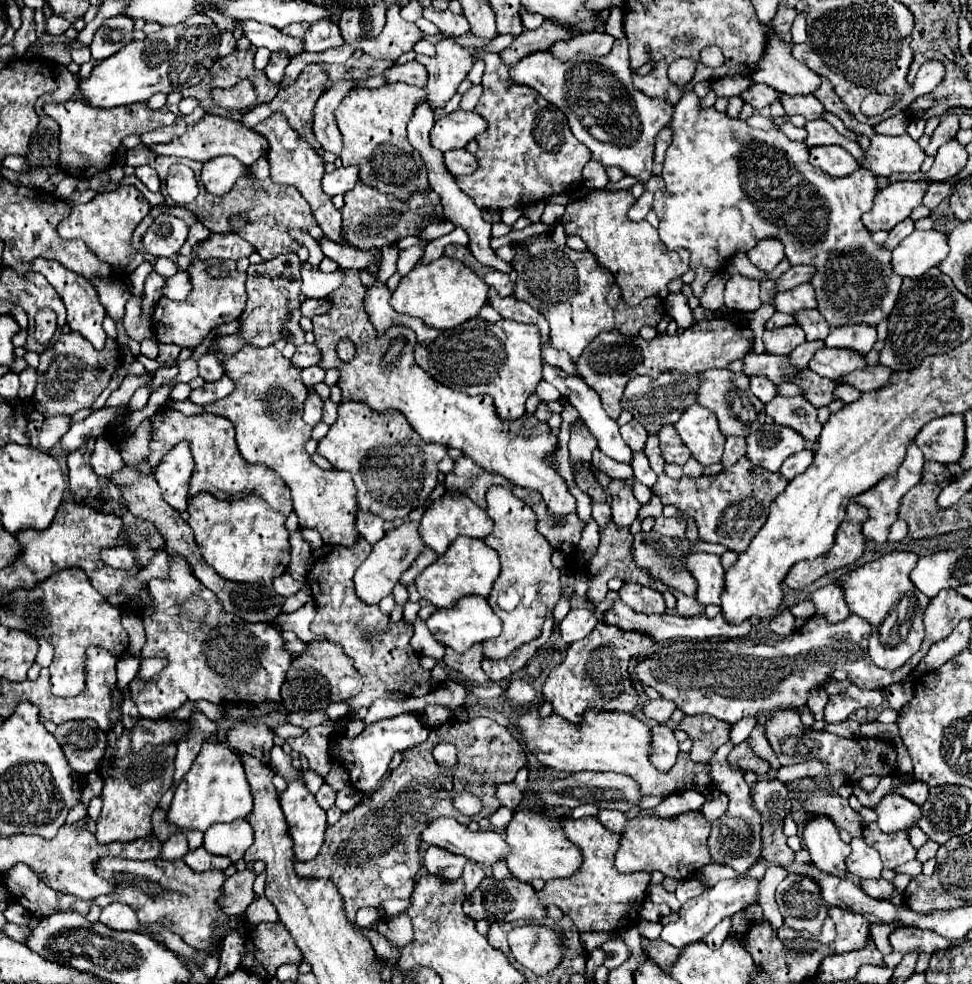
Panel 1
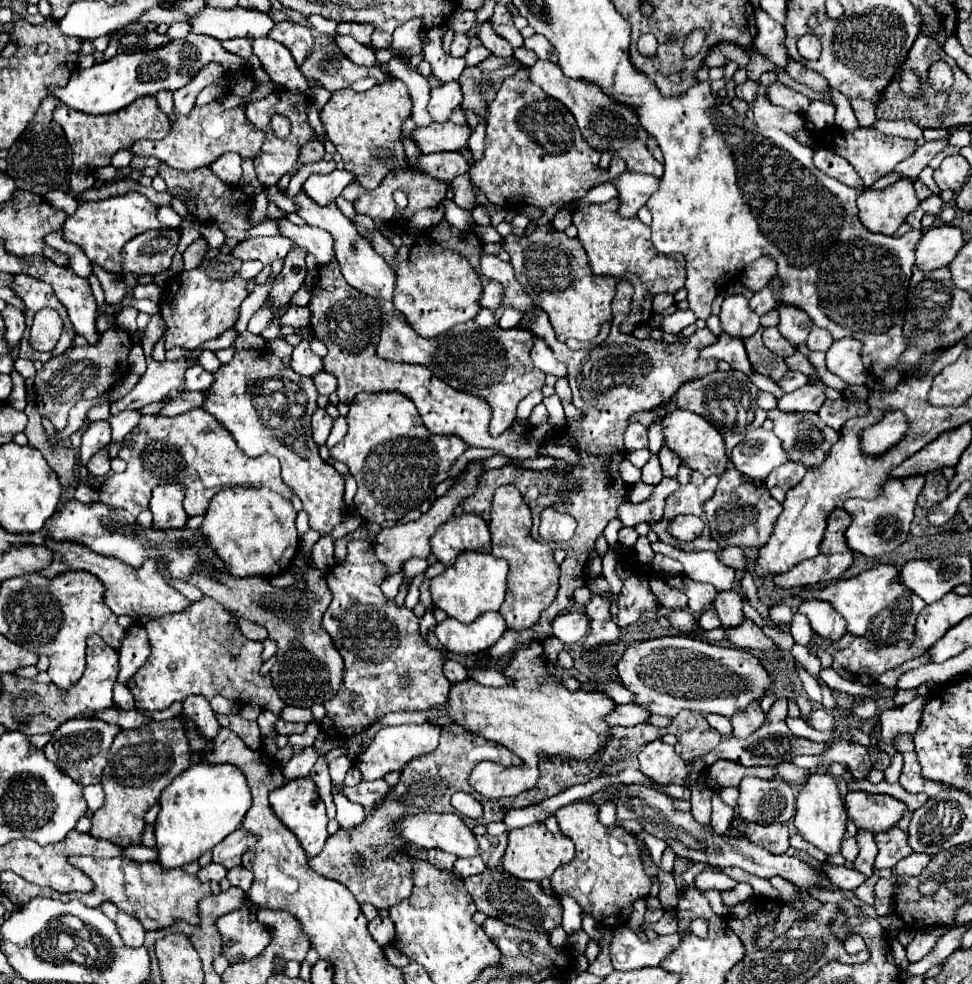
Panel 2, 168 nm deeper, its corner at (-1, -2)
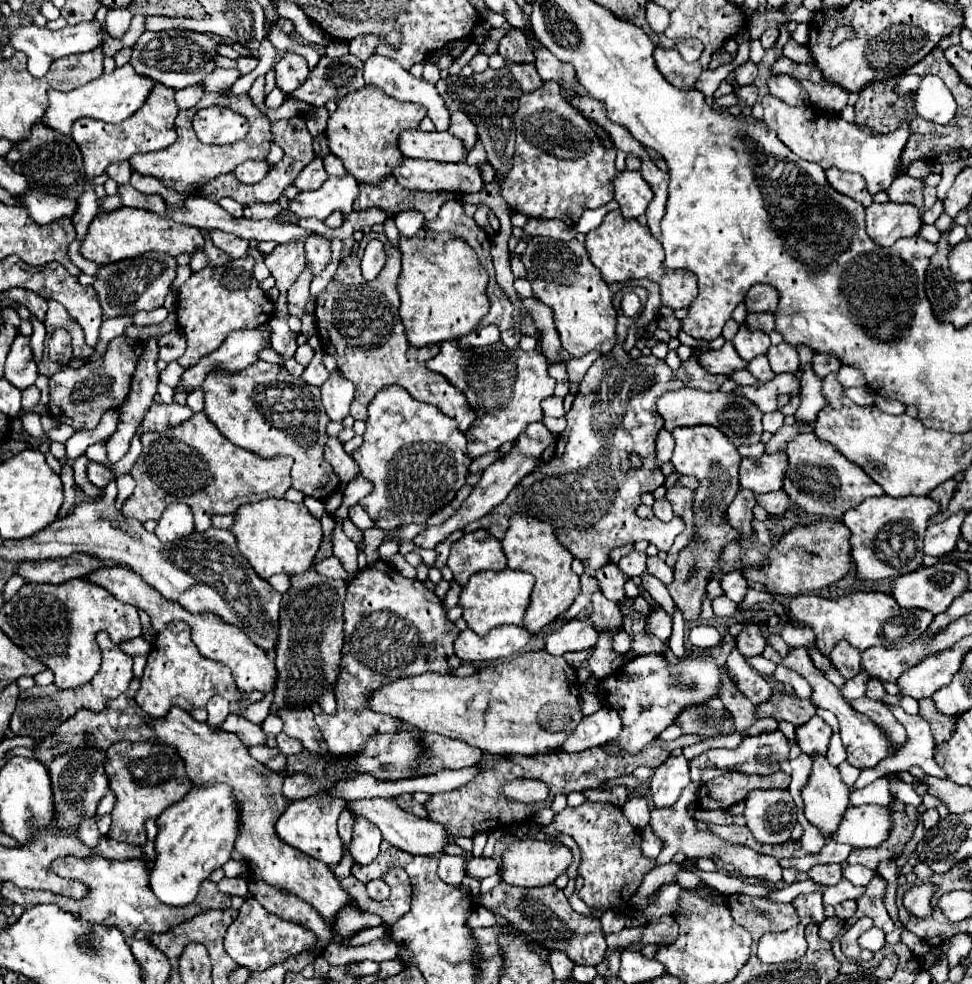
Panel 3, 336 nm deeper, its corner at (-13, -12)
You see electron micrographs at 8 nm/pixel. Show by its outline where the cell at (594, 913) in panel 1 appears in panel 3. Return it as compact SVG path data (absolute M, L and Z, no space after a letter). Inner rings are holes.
M585 801L577 807L567 807L555 819L541 827L547 835L569 835L581 849L581 865L577 873L583 877L583 887L579 889L579 897L589 907L619 907L629 905L633 893L639 889L643 875L655 867L655 861L643 857L639 843L641 835L629 821L623 817L621 807L611 803L591 803ZM627 887L627 893L625 889Z

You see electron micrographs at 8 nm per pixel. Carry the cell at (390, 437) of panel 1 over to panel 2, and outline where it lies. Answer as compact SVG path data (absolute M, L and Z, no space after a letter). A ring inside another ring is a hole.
M393 391L355 395L355 399L349 405L347 423L349 423L347 435L343 437L343 441L331 447L329 453L331 459L343 461L357 479L359 489L355 493L355 509L369 523L379 523L379 525L397 523L403 519L407 511L419 509L435 493L435 487L449 477L453 463L467 449L467 445L459 441L455 435L431 435L423 427L423 421L419 419L415 405L405 395Z

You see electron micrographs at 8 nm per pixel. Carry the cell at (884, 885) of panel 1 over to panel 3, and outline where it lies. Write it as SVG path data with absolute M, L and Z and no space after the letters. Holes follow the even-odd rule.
M829 863L829 865L815 865L807 871L809 879L821 885L837 885L841 881L841 865Z

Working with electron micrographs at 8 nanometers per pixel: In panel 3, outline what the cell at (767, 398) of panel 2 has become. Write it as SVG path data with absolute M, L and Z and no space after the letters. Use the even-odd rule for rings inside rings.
M779 411L775 413L765 413L763 415L763 429L769 431L769 433L777 433L781 427L783 427L783 415Z

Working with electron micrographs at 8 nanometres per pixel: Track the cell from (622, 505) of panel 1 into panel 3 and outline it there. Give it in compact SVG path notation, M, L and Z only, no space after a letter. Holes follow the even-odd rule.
M631 551L629 555L621 557L621 561L617 563L619 569L631 577L639 577L643 571L645 571L645 561L647 561L647 555L645 553L637 553L637 551Z

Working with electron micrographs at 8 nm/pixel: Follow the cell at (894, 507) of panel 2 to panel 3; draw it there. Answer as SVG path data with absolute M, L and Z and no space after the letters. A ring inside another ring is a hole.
M869 497L843 515L851 531L851 555L857 579L881 581L911 573L923 565L923 533L939 505L929 497Z

